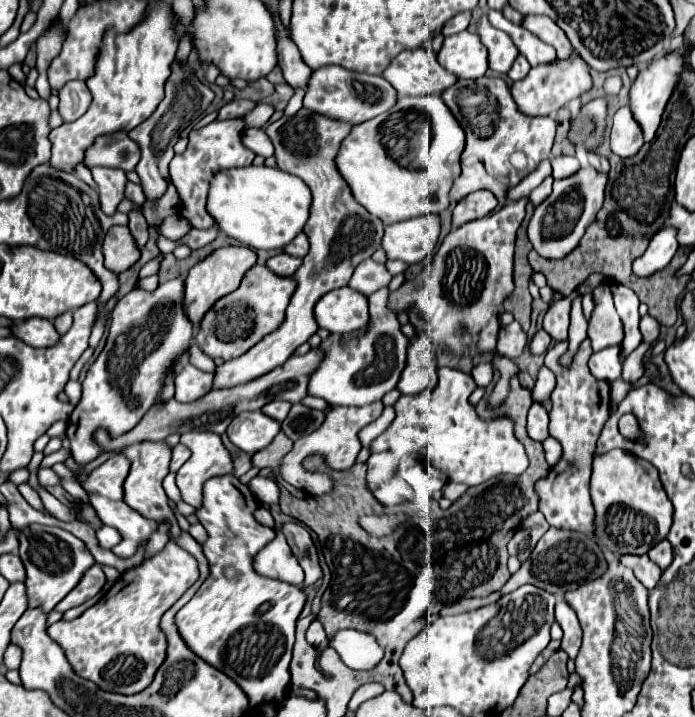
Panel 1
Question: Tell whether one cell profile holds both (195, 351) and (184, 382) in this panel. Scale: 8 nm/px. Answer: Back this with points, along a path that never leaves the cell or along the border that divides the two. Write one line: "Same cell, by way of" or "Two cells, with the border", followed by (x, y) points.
Two cells, with the border (185, 360), (194, 365), (194, 367), (201, 369), (202, 371), (213, 372)

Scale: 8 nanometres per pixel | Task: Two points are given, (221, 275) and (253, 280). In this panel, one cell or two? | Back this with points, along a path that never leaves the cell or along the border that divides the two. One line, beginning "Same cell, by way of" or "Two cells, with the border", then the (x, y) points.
Two cells, with the border (195, 326), (200, 324), (204, 315), (212, 308), (216, 301), (220, 300), (220, 297), (235, 291), (240, 286), (244, 275), (254, 265), (257, 265)

